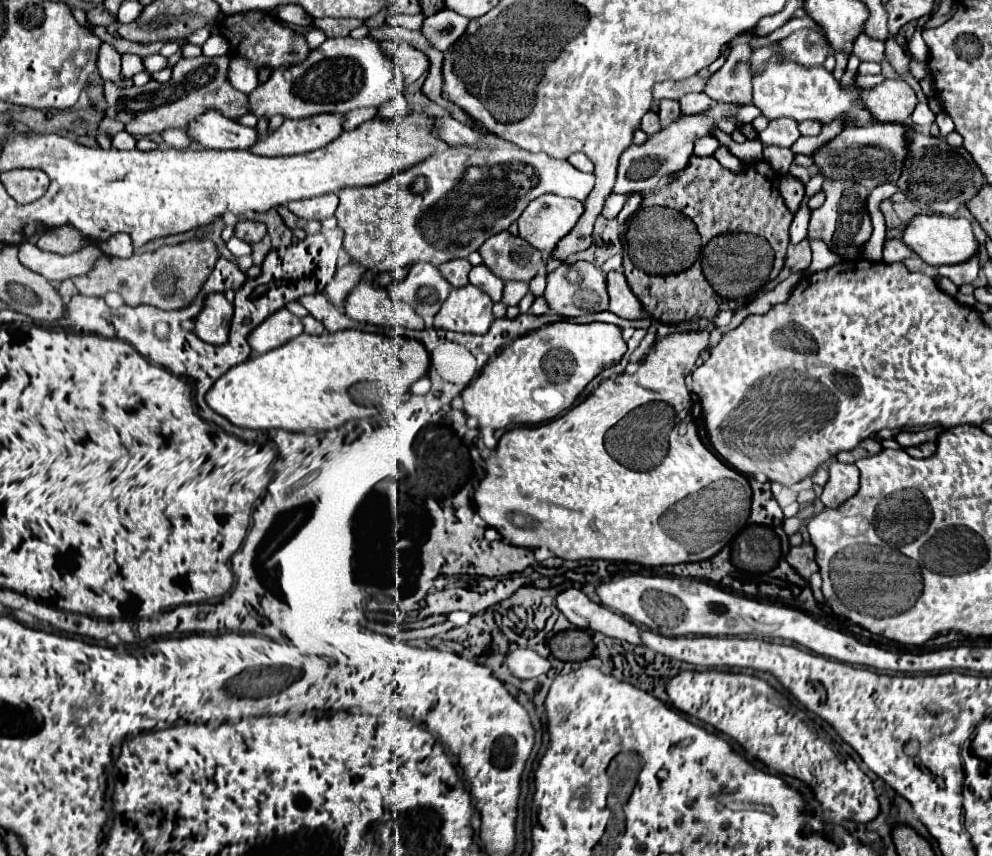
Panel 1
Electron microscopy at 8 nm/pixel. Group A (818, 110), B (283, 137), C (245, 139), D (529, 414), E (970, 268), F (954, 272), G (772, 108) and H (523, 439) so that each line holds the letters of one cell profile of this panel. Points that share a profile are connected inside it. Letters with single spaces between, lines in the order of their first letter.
A G
B
C
D
E F
H

